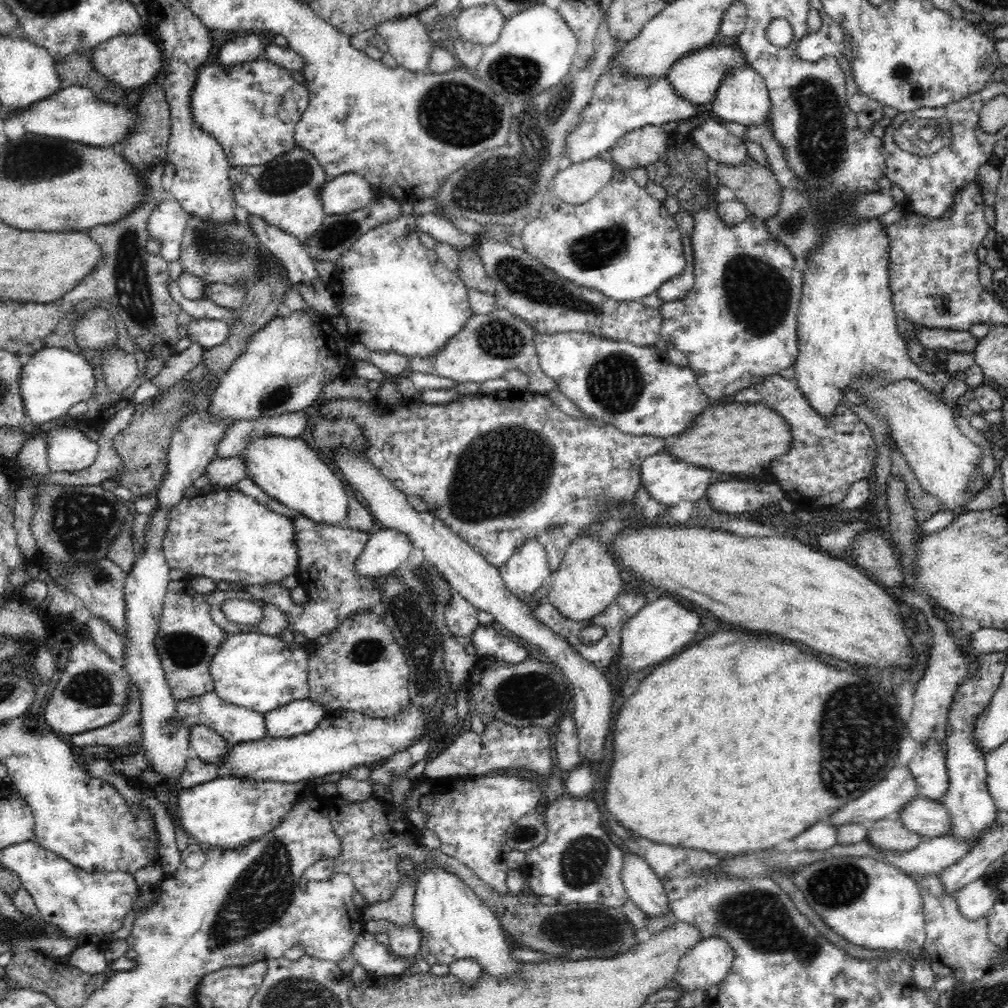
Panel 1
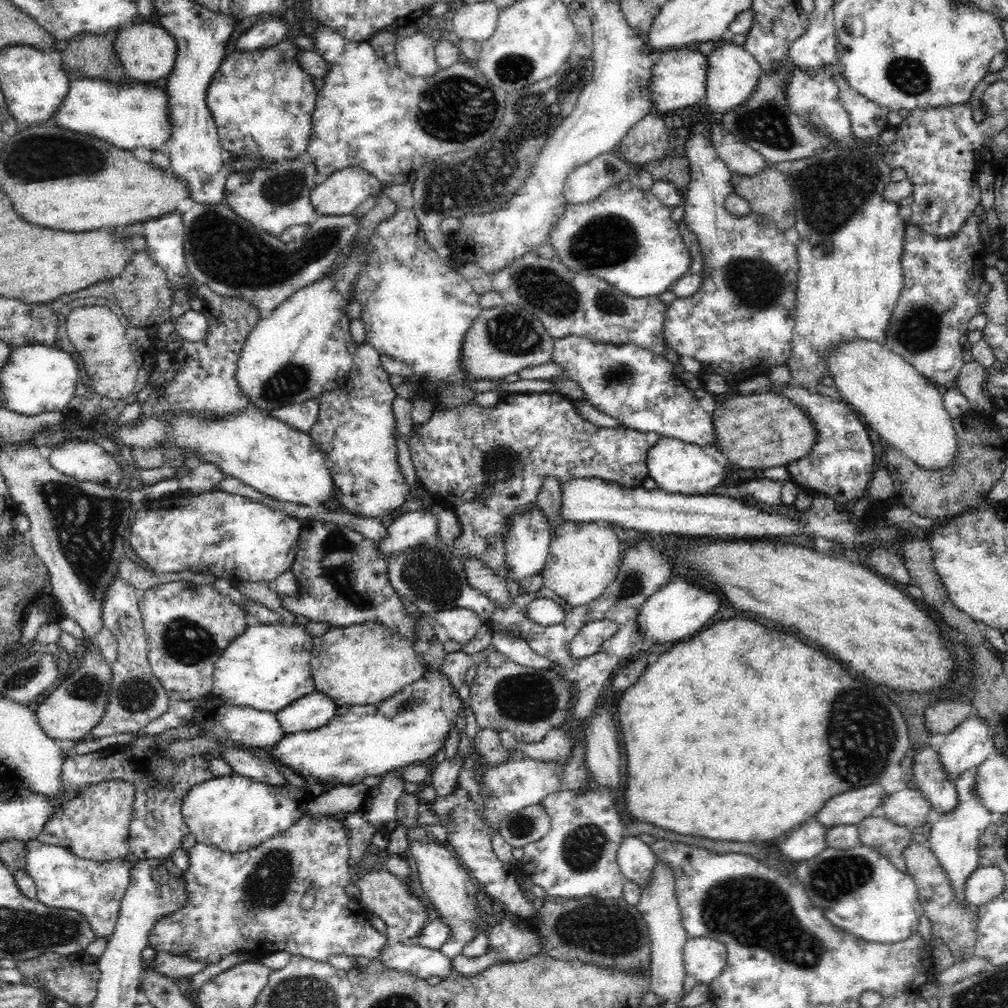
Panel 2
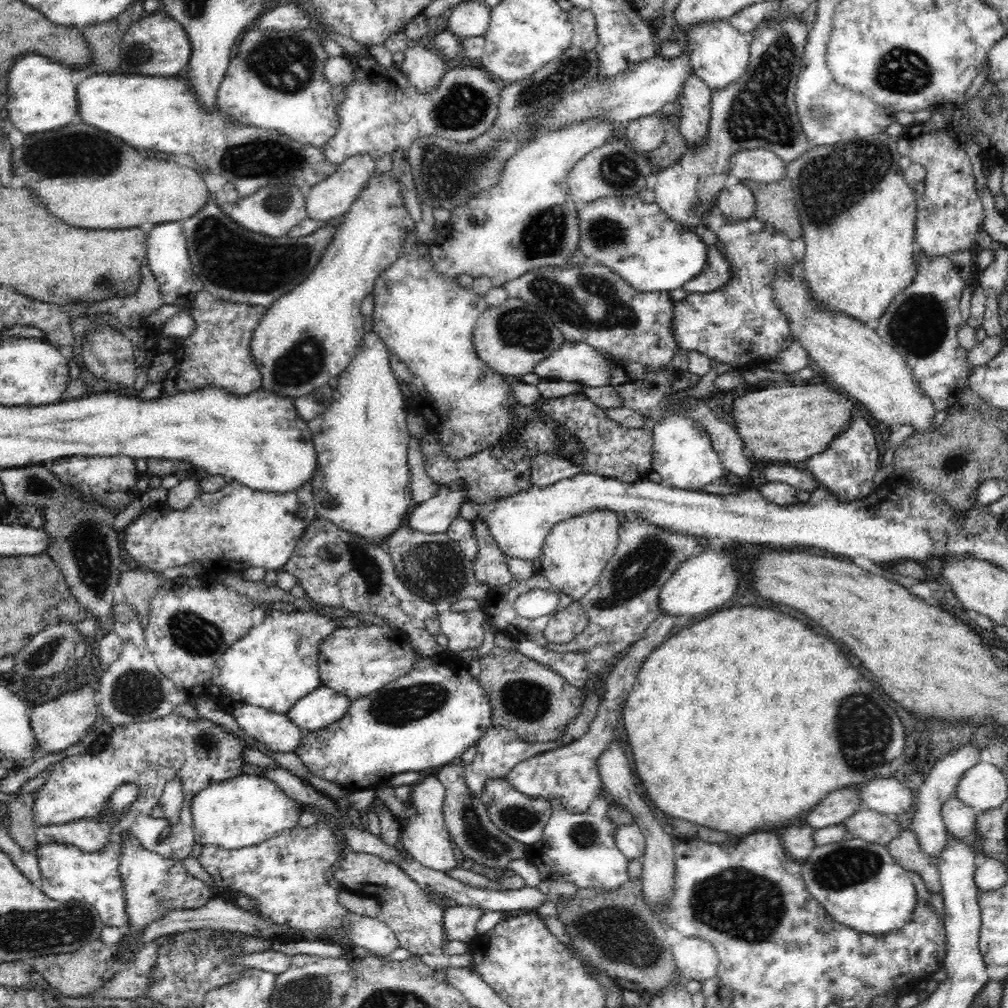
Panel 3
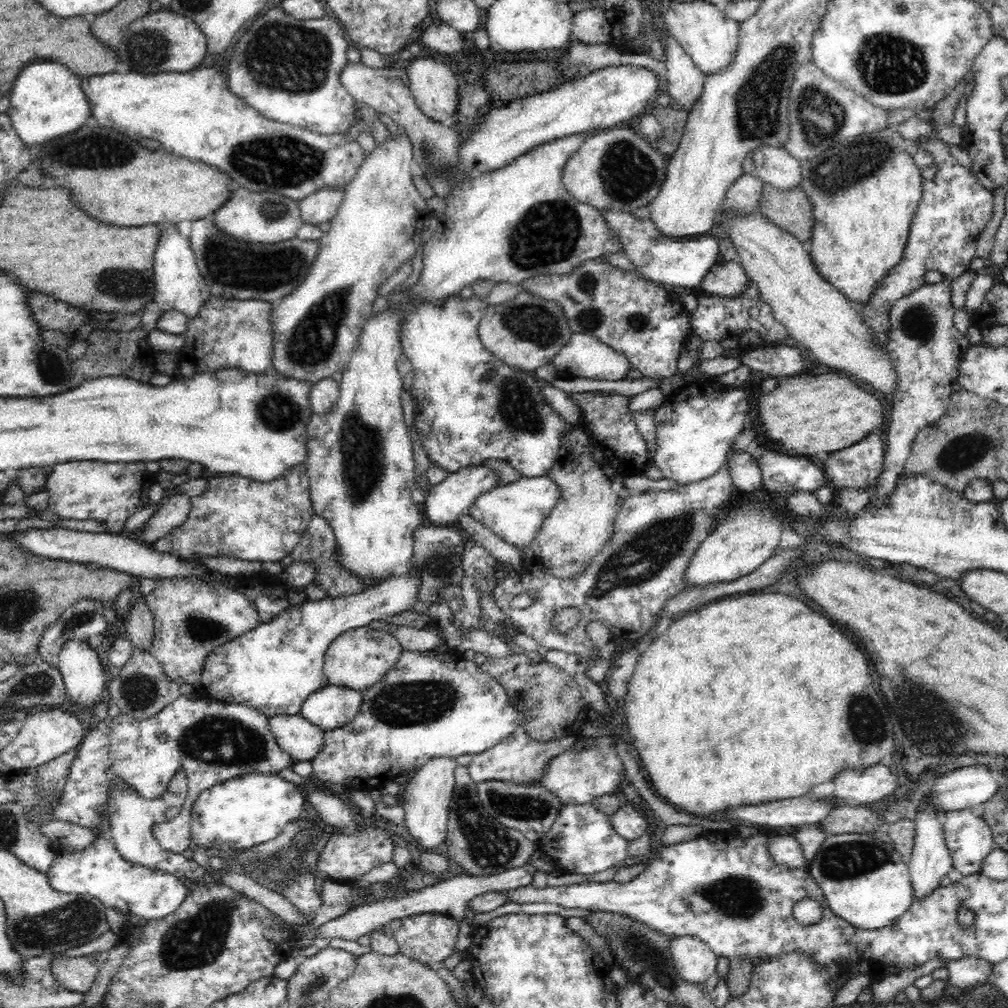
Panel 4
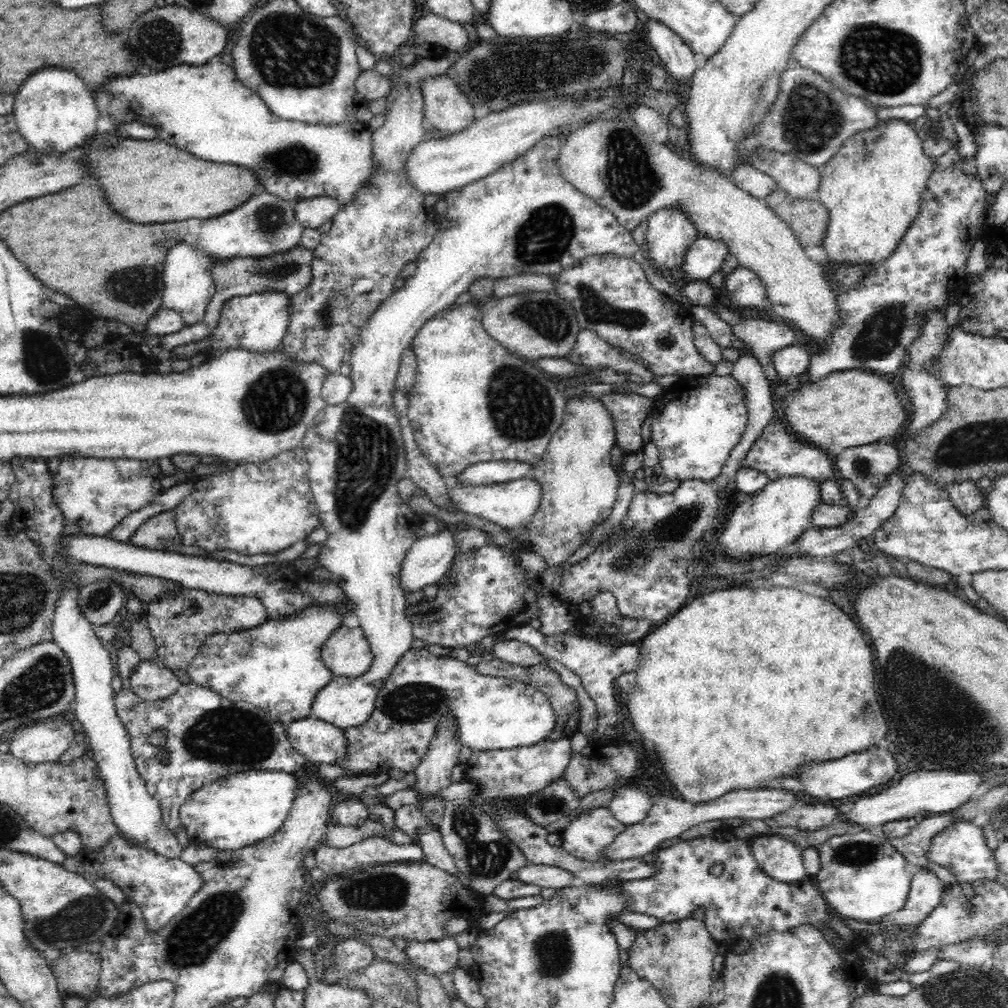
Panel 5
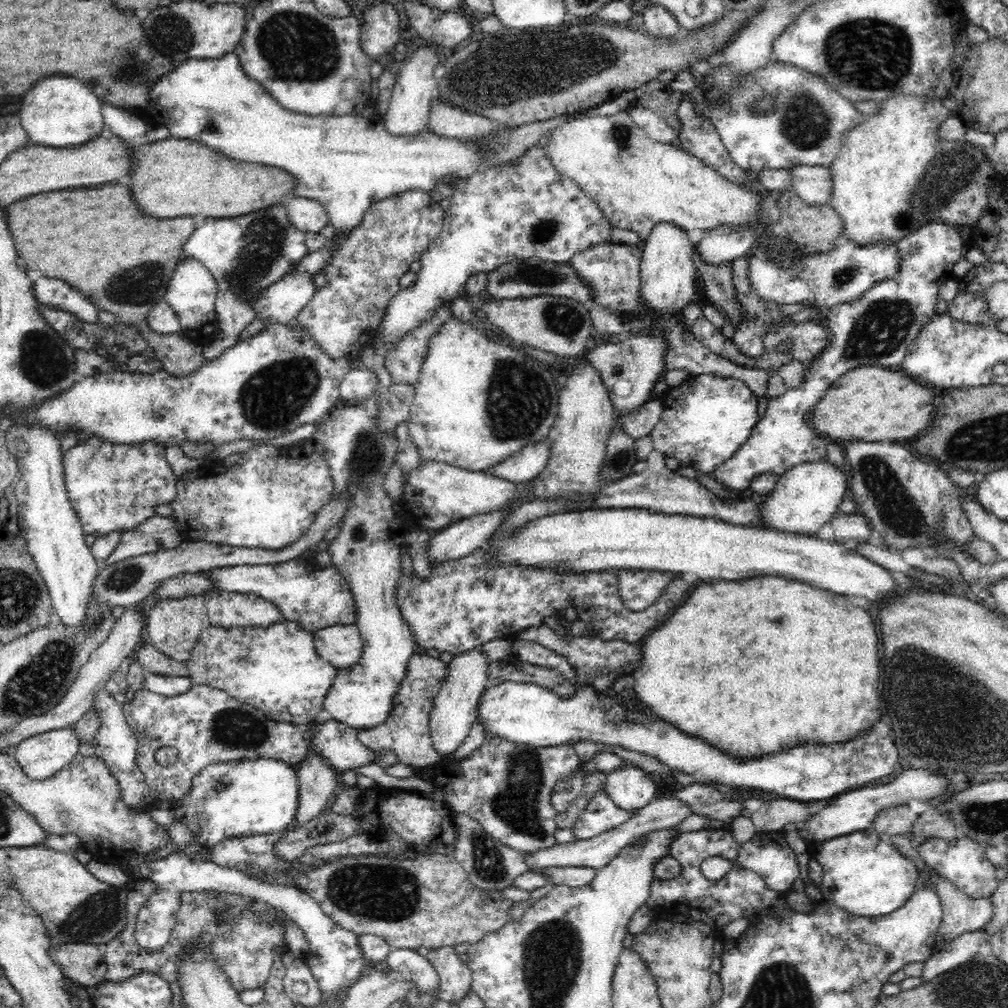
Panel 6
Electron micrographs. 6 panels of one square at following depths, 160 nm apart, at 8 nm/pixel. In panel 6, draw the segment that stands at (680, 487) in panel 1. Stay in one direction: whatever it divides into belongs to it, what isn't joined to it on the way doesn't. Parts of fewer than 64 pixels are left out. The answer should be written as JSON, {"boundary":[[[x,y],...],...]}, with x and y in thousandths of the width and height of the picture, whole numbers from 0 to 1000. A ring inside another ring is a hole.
{"boundary":[[[706,371],[685,372],[673,383],[664,384],[655,394],[659,409],[644,431],[648,442],[663,454],[673,454],[675,462],[686,462],[696,470],[704,471],[710,462],[718,460],[745,433],[751,420],[752,395],[739,379],[729,375],[716,375]]]}

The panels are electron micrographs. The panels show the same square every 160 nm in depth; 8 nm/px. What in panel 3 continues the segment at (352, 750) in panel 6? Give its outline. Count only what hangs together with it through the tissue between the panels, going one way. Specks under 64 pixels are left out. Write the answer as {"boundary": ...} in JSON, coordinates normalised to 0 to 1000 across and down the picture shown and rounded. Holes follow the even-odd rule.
{"boundary":[[[252,699],[234,700],[229,708],[232,714],[236,716],[236,720],[245,730],[255,739],[262,739],[264,744],[273,746],[293,746],[297,740],[300,740],[300,732],[304,726],[294,717],[290,716],[285,708],[278,708],[264,704]]]}

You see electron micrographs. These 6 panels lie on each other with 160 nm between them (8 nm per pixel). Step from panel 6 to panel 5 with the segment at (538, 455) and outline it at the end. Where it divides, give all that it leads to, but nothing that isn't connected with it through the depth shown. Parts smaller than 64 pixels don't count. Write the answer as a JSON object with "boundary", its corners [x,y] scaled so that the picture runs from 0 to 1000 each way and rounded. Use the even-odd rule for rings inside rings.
{"boundary":[[[516,455],[473,458],[471,461],[463,462],[452,473],[460,479],[501,479],[524,473],[529,465],[530,459]]]}

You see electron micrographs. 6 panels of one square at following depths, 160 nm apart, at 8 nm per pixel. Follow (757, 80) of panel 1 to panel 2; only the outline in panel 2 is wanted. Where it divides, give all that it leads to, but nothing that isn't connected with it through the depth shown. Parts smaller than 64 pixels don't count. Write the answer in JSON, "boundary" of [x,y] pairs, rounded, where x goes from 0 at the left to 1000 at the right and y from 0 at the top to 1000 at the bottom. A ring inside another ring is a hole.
{"boundary":[[[716,44],[712,46],[702,58],[699,58],[700,77],[699,91],[701,107],[708,114],[714,114],[716,110],[727,108],[738,101],[746,89],[750,86],[751,78],[755,76],[756,66],[753,62],[736,45]]]}

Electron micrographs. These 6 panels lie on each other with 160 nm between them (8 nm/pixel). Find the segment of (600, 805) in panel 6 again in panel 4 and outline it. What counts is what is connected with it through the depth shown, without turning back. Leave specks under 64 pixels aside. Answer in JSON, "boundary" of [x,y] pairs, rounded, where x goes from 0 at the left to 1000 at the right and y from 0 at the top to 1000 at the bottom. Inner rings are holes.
{"boundary":[[[587,797],[562,798],[551,815],[535,835],[534,843],[546,848],[554,863],[563,867],[591,867],[603,861],[613,861],[623,849],[623,834],[607,820],[606,810],[590,803]]]}

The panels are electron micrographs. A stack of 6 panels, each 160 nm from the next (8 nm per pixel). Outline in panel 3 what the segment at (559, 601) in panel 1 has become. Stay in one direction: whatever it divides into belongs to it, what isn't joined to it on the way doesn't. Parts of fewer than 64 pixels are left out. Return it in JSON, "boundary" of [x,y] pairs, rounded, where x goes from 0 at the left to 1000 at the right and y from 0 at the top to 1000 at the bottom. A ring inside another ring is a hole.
{"boundary":[[[589,503],[567,514],[557,515],[548,522],[536,548],[537,564],[534,567],[542,572],[550,587],[562,587],[572,595],[591,581],[596,566],[612,544],[614,513],[615,510],[603,503]]]}

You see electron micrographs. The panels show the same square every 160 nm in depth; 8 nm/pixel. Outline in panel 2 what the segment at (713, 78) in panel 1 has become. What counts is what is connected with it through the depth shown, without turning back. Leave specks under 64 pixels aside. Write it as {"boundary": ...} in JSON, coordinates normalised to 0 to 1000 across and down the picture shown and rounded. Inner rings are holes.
{"boundary":[[[677,48],[653,54],[642,83],[642,95],[644,95],[646,111],[659,115],[672,107],[697,102],[700,96],[699,77],[699,58],[694,51],[688,52],[682,48]]]}

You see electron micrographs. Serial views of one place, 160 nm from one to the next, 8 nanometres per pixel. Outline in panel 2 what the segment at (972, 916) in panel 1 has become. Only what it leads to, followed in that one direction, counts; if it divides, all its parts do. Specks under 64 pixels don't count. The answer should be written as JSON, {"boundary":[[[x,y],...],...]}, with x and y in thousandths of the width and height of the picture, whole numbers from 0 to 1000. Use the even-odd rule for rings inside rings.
{"boundary":[[[970,859],[959,871],[960,896],[969,904],[974,897],[978,897],[978,895],[995,887],[997,884],[996,875],[996,866],[991,861]]]}

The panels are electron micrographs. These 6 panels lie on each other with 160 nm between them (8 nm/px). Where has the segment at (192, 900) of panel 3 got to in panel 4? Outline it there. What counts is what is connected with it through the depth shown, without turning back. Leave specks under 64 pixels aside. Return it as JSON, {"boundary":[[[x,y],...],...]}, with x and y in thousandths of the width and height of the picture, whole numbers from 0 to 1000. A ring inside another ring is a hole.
{"boundary":[[[181,767],[176,769],[170,779],[173,782],[157,793],[143,793],[135,782],[131,782],[130,778],[124,778],[124,776],[109,780],[107,801],[110,824],[108,828],[114,833],[114,840],[122,851],[153,860],[153,862],[181,868],[187,873],[188,881],[190,881],[192,877],[200,875],[204,870],[202,861],[198,860],[192,852],[185,852],[178,844],[162,843],[153,828],[154,818],[173,812],[183,798],[186,788],[185,771]]]}

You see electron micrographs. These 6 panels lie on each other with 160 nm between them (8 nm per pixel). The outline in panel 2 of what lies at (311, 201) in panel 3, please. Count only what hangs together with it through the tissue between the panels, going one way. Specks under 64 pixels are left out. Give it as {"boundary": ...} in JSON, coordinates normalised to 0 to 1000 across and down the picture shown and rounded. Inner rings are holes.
{"boundary":[[[341,166],[310,187],[308,198],[323,215],[346,213],[366,194],[374,193],[379,182],[360,166]]]}

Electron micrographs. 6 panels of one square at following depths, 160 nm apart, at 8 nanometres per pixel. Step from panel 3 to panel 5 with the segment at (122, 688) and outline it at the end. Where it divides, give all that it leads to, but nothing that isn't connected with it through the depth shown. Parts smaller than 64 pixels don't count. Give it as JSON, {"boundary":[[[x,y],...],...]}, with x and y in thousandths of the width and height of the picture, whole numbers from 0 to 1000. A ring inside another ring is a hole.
{"boundary":[[[140,654],[128,671],[129,683],[144,696],[167,692],[179,683],[179,674],[170,664],[159,662],[153,656]]]}

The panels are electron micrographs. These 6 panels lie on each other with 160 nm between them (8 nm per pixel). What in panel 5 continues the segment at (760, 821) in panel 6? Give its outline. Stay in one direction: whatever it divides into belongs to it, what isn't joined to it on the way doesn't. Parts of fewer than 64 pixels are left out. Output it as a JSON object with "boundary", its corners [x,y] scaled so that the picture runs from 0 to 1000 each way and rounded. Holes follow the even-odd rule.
{"boundary":[[[811,797],[809,799],[794,799],[780,807],[758,813],[758,817],[764,820],[784,820],[800,824],[812,824],[823,819],[830,813],[831,803],[826,799]]]}

